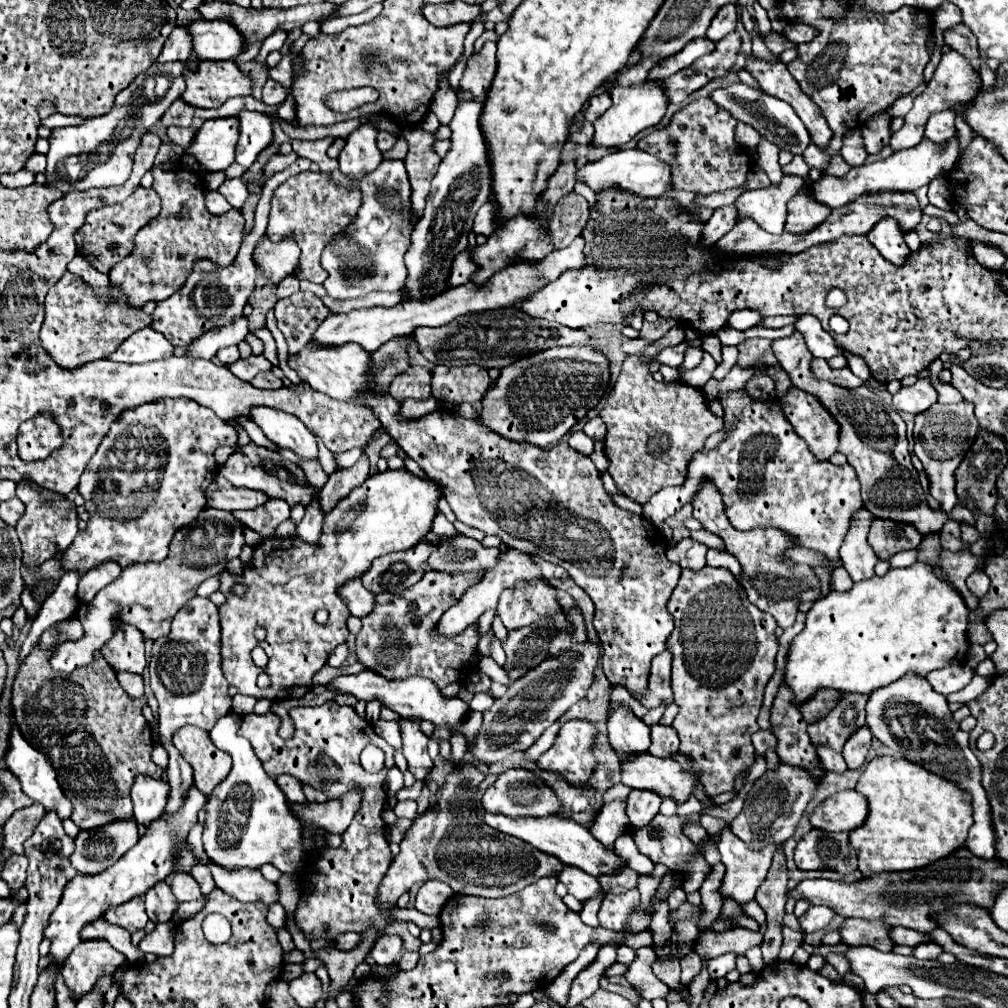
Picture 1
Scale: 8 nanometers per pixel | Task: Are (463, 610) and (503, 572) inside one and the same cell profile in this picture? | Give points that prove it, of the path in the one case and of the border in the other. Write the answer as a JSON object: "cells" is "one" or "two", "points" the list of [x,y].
{"cells":"one","points":[[486,593]]}

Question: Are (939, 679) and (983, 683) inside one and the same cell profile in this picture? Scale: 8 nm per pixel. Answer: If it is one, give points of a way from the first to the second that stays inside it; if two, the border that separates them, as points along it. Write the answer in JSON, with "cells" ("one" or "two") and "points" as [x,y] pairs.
{"cells":"two","points":[[946,697],[955,692],[959,692],[959,690],[962,690],[963,688],[966,688],[971,683],[971,680],[973,679],[973,676],[975,674]]}

